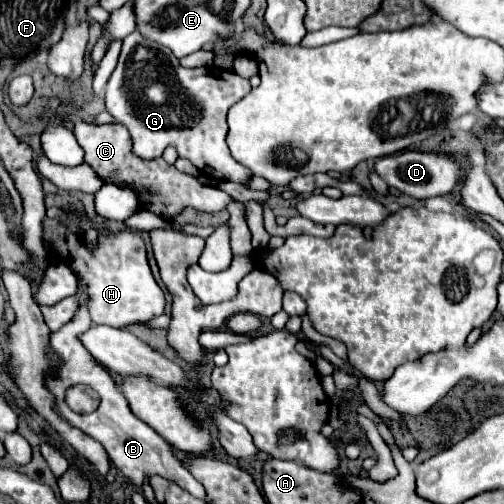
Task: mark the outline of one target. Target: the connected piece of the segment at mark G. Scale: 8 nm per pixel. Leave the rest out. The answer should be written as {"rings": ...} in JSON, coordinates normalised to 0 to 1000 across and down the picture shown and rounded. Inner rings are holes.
{"rings":[[[262,63],[246,75],[238,119],[230,139],[218,151],[210,179],[210,218],[246,246],[262,266],[266,306],[286,317],[306,317],[321,310],[333,290],[345,290],[357,313],[377,317],[397,341],[429,353],[476,361],[500,353],[500,341],[468,321],[448,286],[452,246],[448,226],[460,206],[480,198],[496,183],[496,163],[468,143],[440,139],[429,131],[405,135],[361,135],[349,111],[286,71],[278,63]],[[290,139],[317,139],[317,159],[310,155],[290,175]],[[353,179],[369,179],[381,198],[377,214],[361,214],[353,222]]]}

